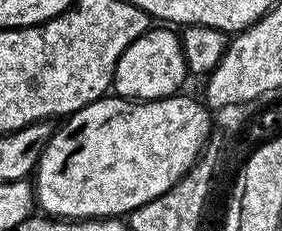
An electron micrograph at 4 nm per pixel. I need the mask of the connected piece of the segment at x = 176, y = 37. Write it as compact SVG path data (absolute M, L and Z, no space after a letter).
M149 28L145 34L138 36L138 40L134 40L134 44L130 44L130 48L126 48L126 52L122 52L122 56L118 60L116 70L112 74L112 90L121 98L129 100L151 100L153 98L171 98L173 94L181 89L180 86L184 82L184 78L189 77L188 65L184 59L182 52L182 44L180 43L180 34L175 29L164 28L168 30L156 30Z

